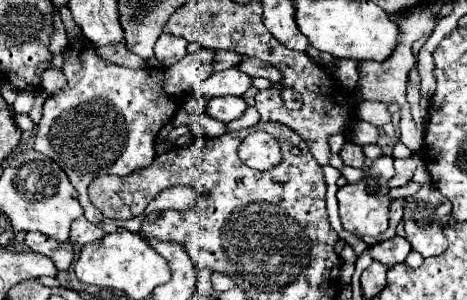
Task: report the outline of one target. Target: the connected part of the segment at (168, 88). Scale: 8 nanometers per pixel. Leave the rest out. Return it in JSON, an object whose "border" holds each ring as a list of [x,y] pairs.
{"border":[[[80,35],[68,43],[62,55],[62,73],[66,77],[66,87],[44,101],[44,117],[36,125],[34,149],[52,157],[52,161],[56,161],[68,175],[72,187],[78,191],[78,201],[84,209],[84,217],[90,223],[98,225],[104,233],[114,233],[120,227],[132,233],[140,233],[144,217],[152,211],[190,209],[198,199],[192,187],[174,187],[162,191],[154,201],[150,201],[144,209],[144,215],[118,221],[98,213],[98,209],[90,203],[86,189],[98,175],[130,175],[152,163],[158,131],[168,121],[172,121],[172,115],[176,115],[176,111],[180,109],[182,99],[188,97],[188,89],[194,89],[196,83],[202,83],[214,73],[212,61],[216,51],[200,47],[194,55],[186,55],[170,67],[128,69],[112,65],[98,57],[96,47],[84,35]]]}

